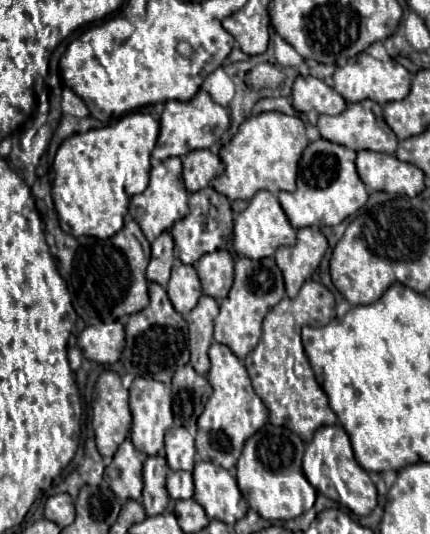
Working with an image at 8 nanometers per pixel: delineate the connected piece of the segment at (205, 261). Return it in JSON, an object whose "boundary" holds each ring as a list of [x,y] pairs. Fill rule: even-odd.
{"boundary":[[[227,250],[205,254],[197,262],[197,274],[201,278],[203,294],[213,298],[225,298],[233,282],[233,258]]]}

